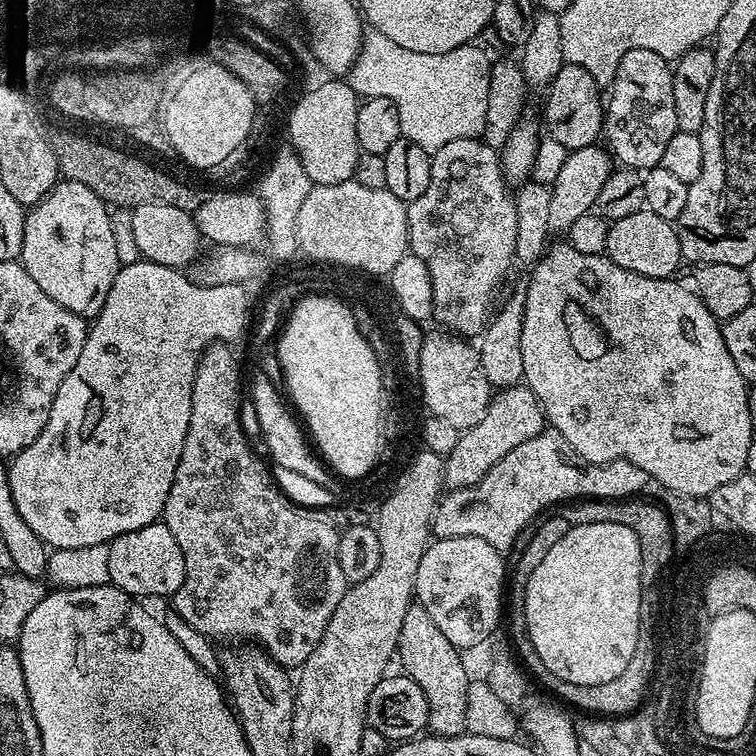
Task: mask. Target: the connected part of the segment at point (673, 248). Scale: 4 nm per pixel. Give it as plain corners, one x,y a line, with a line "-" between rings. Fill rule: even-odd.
647,210
638,214
630,214
627,218
618,218
608,225
608,237
604,247
609,260
613,260
622,270
630,270
634,274
642,274
646,278
675,277
676,267
682,264
680,243
673,221
658,218
658,214

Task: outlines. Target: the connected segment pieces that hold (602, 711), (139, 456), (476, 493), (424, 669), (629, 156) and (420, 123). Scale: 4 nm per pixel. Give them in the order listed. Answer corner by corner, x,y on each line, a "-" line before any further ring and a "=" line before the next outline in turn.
644,578
640,584
640,602
639,602
639,638
635,644
634,655
630,658
629,665
626,670
622,670
617,678
612,682
599,683
597,686
577,686
572,682
564,682
558,678
556,674
551,673
546,668
545,662
539,657
538,652
534,650
534,644
530,641
529,631
525,628
522,630
522,636
526,640
526,648
522,646
514,646
517,657
521,660
523,667
546,688
558,694
564,701
586,711
588,714
595,714
598,716
609,717
623,717
631,715
635,710
640,707
641,700
643,700
644,684
646,678
650,674
652,668
652,642
650,642
650,630
652,630
652,616
657,609
657,603
661,600
661,591
657,590
658,587
655,581
650,578
=
143,258
121,267
120,273
114,278
114,286
110,286
110,294
106,294
106,306
102,306
96,319
91,321
82,354
78,354
78,362
74,362
74,370
66,374
62,386
58,386
58,394
54,394
54,406
50,406
50,418
46,418
42,434
38,434
30,446
15,453
7,465
14,506
18,506
18,514
22,514
26,526
30,526
30,530
34,530
34,534
38,534
38,538
49,549
76,550
78,546
109,545
114,538
130,534
130,530
142,530
142,526
155,524
163,517
166,498
182,458
182,442
186,442
186,430
190,430
190,398
200,355
213,342
228,342
231,336
240,336
247,328
249,331
253,319
252,300
244,284
205,284
195,279
192,281
184,275
188,274
181,269
155,264
=
551,426
545,427
530,442
522,442
522,446
514,446
502,462
490,466
490,470
480,479
477,484
469,488
453,488
436,505
436,515
432,517
432,535
435,539
446,538
482,538
494,546
502,554
516,544
520,531
539,514
543,508
551,504
559,505
561,502
575,500
577,498
595,498
597,500
627,500
641,495
640,492
649,487
650,477
642,466
634,466
629,460
611,460
605,464
595,464
586,458
582,458
558,434
558,430
=
414,602
410,610
406,610
406,618
402,621
398,662
400,658
403,675
422,686
428,707
428,728
438,736
461,735
467,726
466,698
470,674
460,656
463,656
461,649
455,648
450,638
438,630
434,618
426,614
420,603
=
635,48
622,54
610,85
612,93
606,96
603,135
606,140
608,136
607,147
611,155
623,167
637,170
657,167
667,143
678,131
674,118
672,73
669,61
654,54
654,50
=
368,30
363,33
363,43
359,48
359,52
356,56
356,60
353,62
352,67
346,73
347,83
351,84
352,89
356,92
357,97
360,98
390,98
390,102
394,102
398,106
398,122
400,123
400,135
405,136
410,142
418,142
418,146
422,146
422,150
426,150
429,154
438,151
442,146
446,146
446,142
454,142
455,140
475,140
483,137
486,130
486,106
488,105
488,99
490,98
490,74
492,73
492,66
494,63
493,57
488,57
482,49
479,48
479,43
473,42
470,44
463,44
458,46
454,50
446,50
446,54
417,54
414,50
406,50
406,46
398,46
398,42
393,42
392,39
386,38
386,34
377,32
375,30

